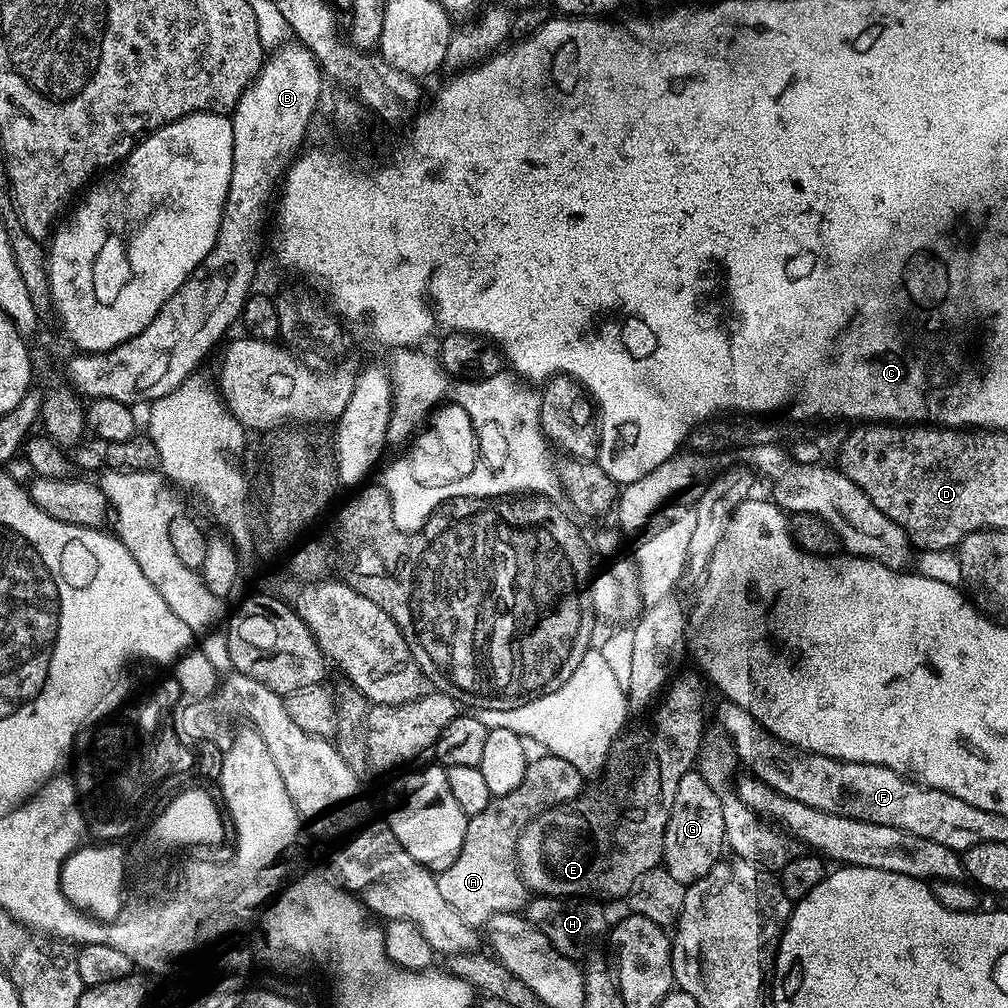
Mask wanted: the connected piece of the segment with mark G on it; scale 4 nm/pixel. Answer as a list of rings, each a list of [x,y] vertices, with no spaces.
[[[698,770],[683,774],[675,791],[674,804],[666,822],[662,867],[686,886],[710,874],[713,866],[725,855],[726,822],[724,800],[720,794],[710,786],[708,776]]]

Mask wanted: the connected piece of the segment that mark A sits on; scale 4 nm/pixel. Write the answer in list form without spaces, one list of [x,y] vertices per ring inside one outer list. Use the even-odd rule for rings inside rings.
[[[547,755],[530,762],[518,790],[493,798],[482,814],[469,816],[466,838],[458,858],[436,876],[438,894],[454,906],[458,918],[469,926],[487,925],[496,914],[519,913],[527,909],[530,889],[520,876],[520,863],[516,857],[520,835],[532,820],[551,808],[573,803],[585,791],[586,778],[565,759]]]

